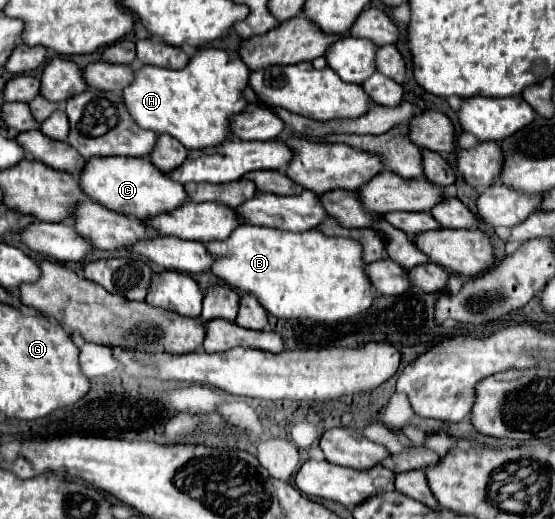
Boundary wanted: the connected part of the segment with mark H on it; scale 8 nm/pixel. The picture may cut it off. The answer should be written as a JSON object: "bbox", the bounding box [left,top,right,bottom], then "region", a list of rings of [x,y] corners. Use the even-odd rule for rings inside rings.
{"bbox":[123,49,249,149],"region":[[[197,49],[189,63],[175,71],[165,67],[137,67],[135,79],[123,89],[123,103],[131,115],[131,119],[141,129],[151,129],[155,133],[169,133],[187,149],[203,149],[219,145],[229,135],[229,117],[241,113],[247,101],[243,99],[243,89],[247,87],[249,69],[241,59],[229,59],[223,49]]]}

